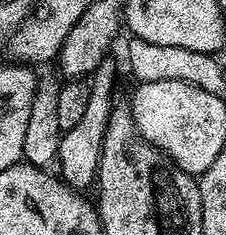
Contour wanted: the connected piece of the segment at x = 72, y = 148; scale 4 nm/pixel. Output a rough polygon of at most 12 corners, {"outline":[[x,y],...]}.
{"outline":[[117,67],[91,76],[87,110],[58,145],[60,178],[92,188],[115,106]]}

